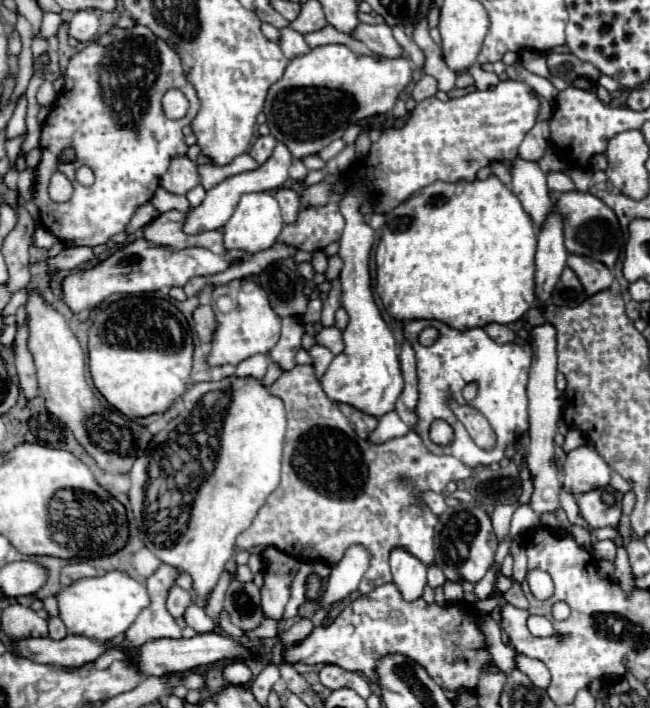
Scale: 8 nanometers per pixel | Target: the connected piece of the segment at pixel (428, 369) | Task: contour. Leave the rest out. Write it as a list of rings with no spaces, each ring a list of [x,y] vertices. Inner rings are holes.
[[[414,320],[404,326],[404,338],[416,352],[416,370],[418,370],[418,392],[420,392],[420,406],[416,412],[420,414],[420,422],[416,432],[424,440],[426,448],[434,454],[450,454],[462,460],[468,468],[476,466],[490,466],[504,458],[504,450],[516,444],[528,432],[528,398],[526,398],[526,382],[528,382],[528,368],[532,360],[532,348],[528,344],[496,344],[482,328],[472,328],[466,332],[458,332],[448,328],[438,320]],[[424,328],[436,328],[440,332],[438,340],[424,348],[418,344],[418,334]],[[474,382],[478,386],[478,394],[472,402],[466,402],[462,390],[466,384]],[[454,396],[460,404],[470,404],[478,412],[486,416],[490,426],[494,428],[498,440],[492,452],[486,452],[474,444],[464,424],[452,414],[446,404],[446,398]],[[436,420],[444,420],[454,430],[454,440],[448,446],[438,446],[430,440],[430,424]]]

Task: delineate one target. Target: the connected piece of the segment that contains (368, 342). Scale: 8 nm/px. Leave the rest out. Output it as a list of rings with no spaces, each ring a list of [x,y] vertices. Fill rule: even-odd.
[[[356,186],[354,190],[346,192],[340,204],[340,210],[346,220],[346,228],[342,232],[340,252],[338,252],[340,258],[344,260],[344,268],[340,272],[342,308],[348,312],[350,320],[344,330],[344,352],[334,356],[320,384],[332,402],[350,404],[368,416],[382,418],[384,414],[396,408],[396,400],[404,390],[404,380],[396,354],[394,336],[386,326],[386,322],[382,320],[370,292],[368,260],[374,244],[374,230],[364,222],[364,216],[360,214],[362,198],[364,198],[364,190],[362,186]]]

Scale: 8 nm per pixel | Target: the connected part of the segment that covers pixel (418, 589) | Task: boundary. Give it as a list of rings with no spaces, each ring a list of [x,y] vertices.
[[[392,550],[390,554],[392,566],[392,582],[402,594],[406,602],[414,602],[422,598],[426,588],[426,568],[422,562],[416,562],[412,554],[404,554],[404,550]]]

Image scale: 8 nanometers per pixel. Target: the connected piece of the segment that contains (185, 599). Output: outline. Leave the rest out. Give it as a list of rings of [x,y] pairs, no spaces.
[[[172,586],[170,592],[168,592],[168,598],[166,598],[166,608],[168,608],[168,612],[170,612],[174,618],[180,618],[180,616],[184,614],[186,606],[192,604],[192,600],[194,600],[194,598],[192,598],[190,592],[182,590],[180,586]]]

